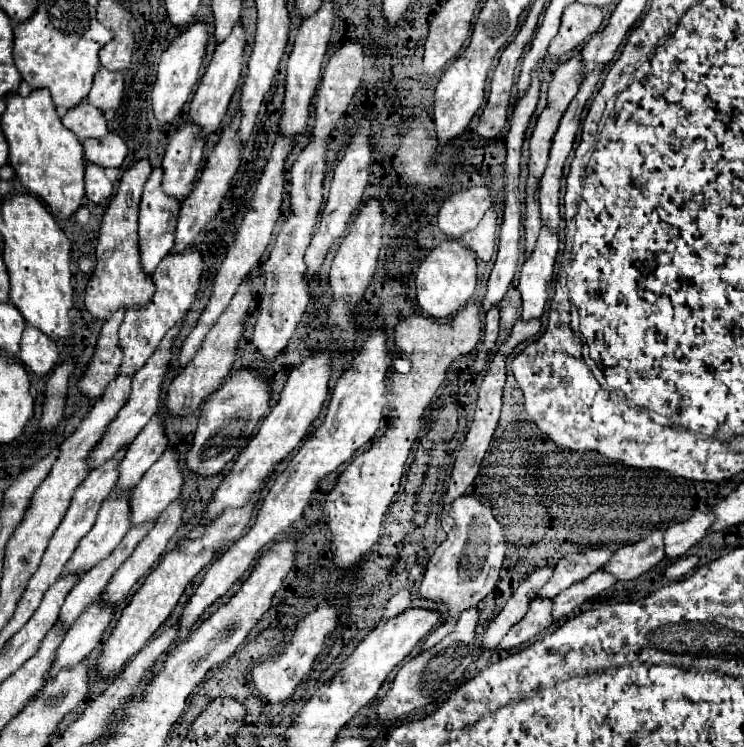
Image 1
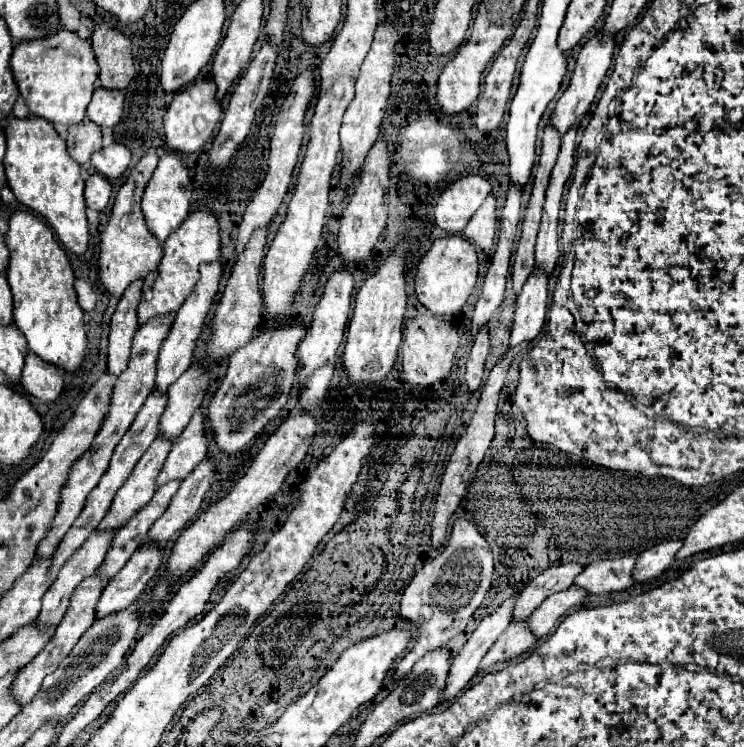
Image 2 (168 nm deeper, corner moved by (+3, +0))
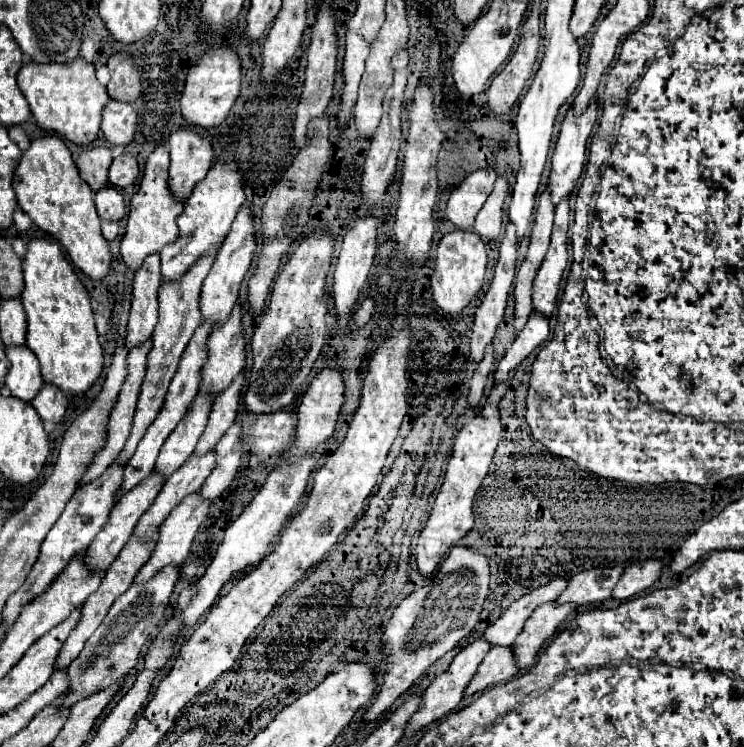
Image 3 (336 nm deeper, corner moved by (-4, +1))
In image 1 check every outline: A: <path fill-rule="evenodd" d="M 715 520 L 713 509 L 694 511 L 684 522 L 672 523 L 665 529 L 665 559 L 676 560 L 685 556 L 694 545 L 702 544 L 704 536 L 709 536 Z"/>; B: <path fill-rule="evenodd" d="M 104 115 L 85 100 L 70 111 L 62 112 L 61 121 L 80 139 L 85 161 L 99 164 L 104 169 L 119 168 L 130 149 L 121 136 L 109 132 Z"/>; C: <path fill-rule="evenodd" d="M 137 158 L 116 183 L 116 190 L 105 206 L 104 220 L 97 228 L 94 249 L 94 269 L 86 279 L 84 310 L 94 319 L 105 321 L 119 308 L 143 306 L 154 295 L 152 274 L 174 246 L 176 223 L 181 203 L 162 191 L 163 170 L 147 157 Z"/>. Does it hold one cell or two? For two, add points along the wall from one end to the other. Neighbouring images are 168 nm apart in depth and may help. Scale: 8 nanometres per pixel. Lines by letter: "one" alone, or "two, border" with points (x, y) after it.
A: one
B: two, border (108, 131), (100, 138), (87, 138), (81, 141)
C: two, border (154, 166), (142, 188), (138, 204), (136, 228), (139, 264), (143, 272), (150, 277)

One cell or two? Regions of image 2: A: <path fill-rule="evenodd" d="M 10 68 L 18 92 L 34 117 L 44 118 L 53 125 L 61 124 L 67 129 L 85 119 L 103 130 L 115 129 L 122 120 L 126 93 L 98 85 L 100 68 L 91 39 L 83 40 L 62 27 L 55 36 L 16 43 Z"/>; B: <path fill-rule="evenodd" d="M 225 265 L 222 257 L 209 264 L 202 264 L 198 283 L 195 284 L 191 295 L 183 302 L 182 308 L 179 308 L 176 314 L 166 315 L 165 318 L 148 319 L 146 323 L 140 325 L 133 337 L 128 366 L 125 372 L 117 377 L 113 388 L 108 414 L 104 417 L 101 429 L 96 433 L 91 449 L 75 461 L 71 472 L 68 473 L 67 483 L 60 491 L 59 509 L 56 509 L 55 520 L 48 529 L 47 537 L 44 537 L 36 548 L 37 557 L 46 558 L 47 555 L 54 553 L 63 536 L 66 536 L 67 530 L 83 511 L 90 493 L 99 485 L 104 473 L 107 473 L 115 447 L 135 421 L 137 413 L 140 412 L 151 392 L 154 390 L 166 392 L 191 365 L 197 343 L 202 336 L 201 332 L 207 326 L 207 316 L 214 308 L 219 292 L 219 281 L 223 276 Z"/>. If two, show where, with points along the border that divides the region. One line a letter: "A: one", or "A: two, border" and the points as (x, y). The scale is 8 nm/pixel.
A: two, border (98, 85), (86, 107), (86, 118)
B: two, border (175, 314), (167, 335), (160, 345), (155, 361), (156, 372), (153, 386), (155, 389)

